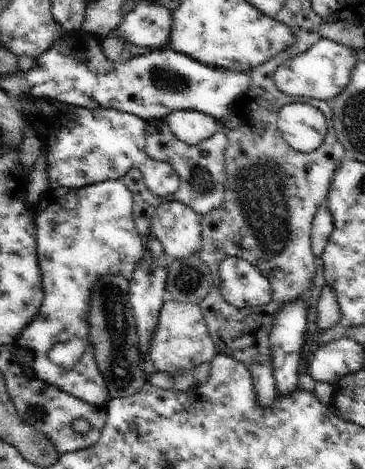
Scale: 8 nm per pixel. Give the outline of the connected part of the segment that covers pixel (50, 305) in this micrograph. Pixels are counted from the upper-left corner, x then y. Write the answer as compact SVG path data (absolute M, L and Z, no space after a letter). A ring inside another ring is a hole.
M119 180L74 189L49 187L32 207L44 301L16 343L32 355L38 379L98 407L106 407L110 399L90 339L90 293L100 277L121 275L129 280L144 257L144 243L135 229L133 207L133 194ZM56 345L82 347L82 355L72 370L52 361L50 355Z

